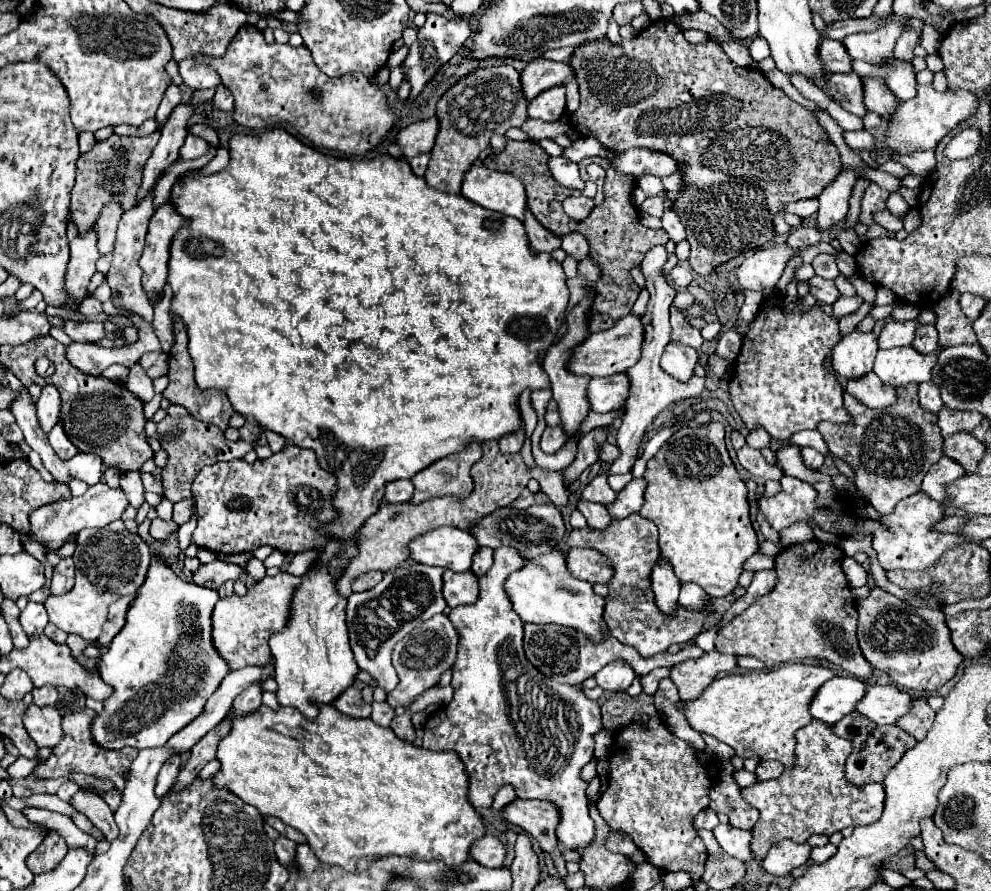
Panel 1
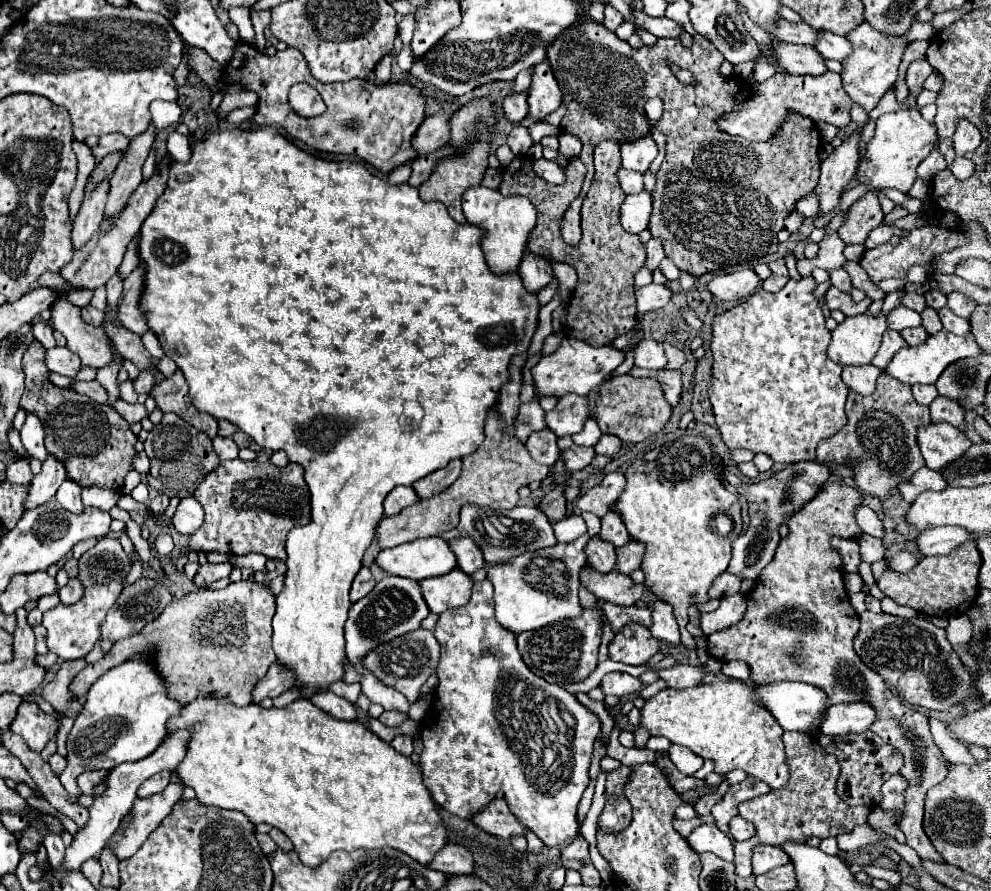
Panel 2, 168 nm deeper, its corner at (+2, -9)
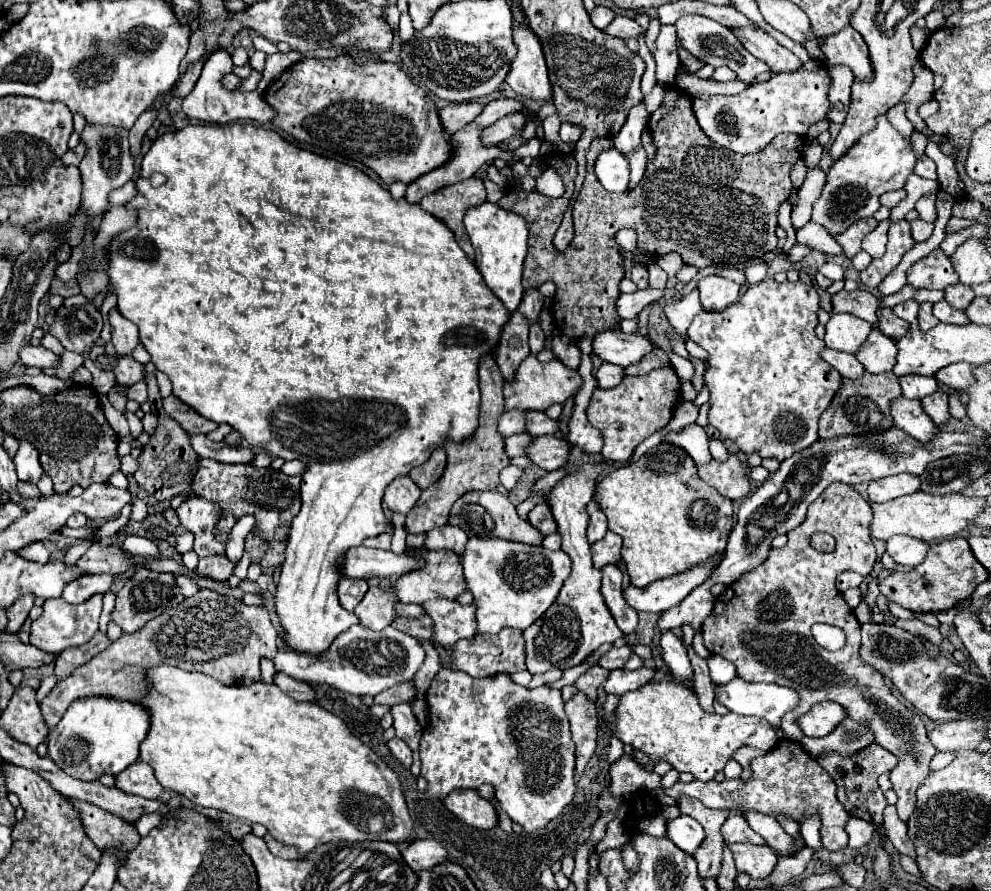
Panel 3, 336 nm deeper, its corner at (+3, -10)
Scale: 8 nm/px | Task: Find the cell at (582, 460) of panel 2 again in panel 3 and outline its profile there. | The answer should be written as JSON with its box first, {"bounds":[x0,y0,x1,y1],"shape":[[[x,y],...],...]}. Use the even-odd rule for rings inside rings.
{"bounds":[528,436,572,472],"shape":[[[554,436],[536,438],[534,446],[530,446],[530,450],[528,450],[528,458],[536,466],[540,466],[548,472],[564,468],[570,460],[570,454],[572,454],[572,446],[566,440],[558,440]]]}

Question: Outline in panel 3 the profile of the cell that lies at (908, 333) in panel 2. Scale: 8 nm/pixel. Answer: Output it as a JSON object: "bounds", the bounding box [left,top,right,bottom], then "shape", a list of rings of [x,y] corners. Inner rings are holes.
{"bounds":[878,308,910,340],"shape":[[[880,308],[880,318],[878,320],[880,320],[880,330],[894,340],[900,340],[910,330],[910,324],[902,318],[896,318],[890,308]]]}

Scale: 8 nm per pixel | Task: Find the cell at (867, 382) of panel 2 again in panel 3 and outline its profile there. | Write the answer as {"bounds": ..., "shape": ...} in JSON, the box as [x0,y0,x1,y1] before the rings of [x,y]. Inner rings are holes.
{"bounds":[822,348,864,380],"shape":[[[824,348],[822,350],[822,358],[830,364],[830,366],[834,366],[840,374],[842,374],[842,378],[854,378],[854,380],[858,380],[858,378],[862,378],[864,376],[864,366],[856,360],[856,356],[852,356],[852,354],[842,354],[842,352],[836,352],[836,350],[830,350],[830,348]]]}

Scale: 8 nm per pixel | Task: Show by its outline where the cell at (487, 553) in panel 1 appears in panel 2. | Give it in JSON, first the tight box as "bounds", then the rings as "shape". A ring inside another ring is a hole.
{"bounds":[447,537,483,575],"shape":[[[459,537],[459,539],[451,539],[447,543],[451,545],[451,551],[457,557],[457,567],[461,571],[465,571],[467,575],[473,575],[477,569],[483,567],[483,553],[477,549],[477,545],[471,539]]]}

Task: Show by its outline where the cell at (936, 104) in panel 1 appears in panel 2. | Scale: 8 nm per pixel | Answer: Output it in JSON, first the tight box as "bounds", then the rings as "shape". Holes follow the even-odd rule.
{"bounds":[857,109,937,193],"shape":[[[901,109],[895,113],[881,115],[877,119],[875,135],[865,147],[865,157],[857,167],[857,179],[859,183],[867,185],[871,191],[879,189],[897,189],[901,193],[907,193],[917,179],[917,165],[927,157],[931,147],[937,141],[937,129],[927,123],[919,109]]]}

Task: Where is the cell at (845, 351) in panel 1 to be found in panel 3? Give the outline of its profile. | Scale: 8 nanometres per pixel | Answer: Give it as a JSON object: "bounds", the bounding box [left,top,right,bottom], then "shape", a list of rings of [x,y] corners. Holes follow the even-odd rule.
{"bounds":[824,314,874,354],"shape":[[[832,314],[830,322],[826,324],[824,342],[832,350],[856,354],[872,330],[874,330],[874,324],[870,324],[858,316]]]}

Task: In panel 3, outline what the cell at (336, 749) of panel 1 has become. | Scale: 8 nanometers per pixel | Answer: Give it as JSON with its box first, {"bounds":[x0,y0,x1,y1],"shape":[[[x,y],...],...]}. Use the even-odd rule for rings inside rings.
{"bounds":[140,666,414,858],"shape":[[[158,666],[158,668],[150,670],[148,678],[150,678],[152,690],[140,702],[150,708],[152,724],[150,724],[150,734],[146,736],[146,742],[142,742],[140,760],[154,768],[156,778],[164,788],[170,788],[178,794],[184,794],[194,806],[214,808],[214,810],[220,810],[220,812],[228,812],[236,818],[242,818],[248,824],[258,822],[258,824],[266,826],[268,832],[278,842],[296,848],[302,858],[306,858],[310,852],[314,852],[314,848],[328,844],[328,842],[334,842],[334,840],[344,840],[344,842],[384,840],[384,842],[394,842],[394,844],[410,842],[412,830],[414,830],[414,820],[410,816],[398,774],[374,750],[370,750],[370,746],[362,744],[360,738],[350,732],[346,722],[342,722],[340,718],[336,718],[334,714],[324,710],[322,706],[296,702],[288,694],[282,694],[282,690],[278,690],[278,686],[274,686],[274,684],[266,686],[266,684],[258,682],[258,684],[250,684],[250,686],[224,686],[224,684],[216,682],[214,678],[210,678],[206,674],[186,672],[186,670],[180,670],[180,668],[174,668],[174,666]]]}

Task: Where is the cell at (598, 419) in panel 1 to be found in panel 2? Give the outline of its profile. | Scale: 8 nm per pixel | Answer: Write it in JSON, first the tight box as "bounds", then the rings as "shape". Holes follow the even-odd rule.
{"bounds":[523,429,559,467],"shape":[[[543,429],[533,433],[529,439],[523,441],[523,445],[527,445],[529,455],[537,461],[543,463],[547,467],[555,465],[559,459],[559,447],[557,447],[557,435],[551,429]]]}

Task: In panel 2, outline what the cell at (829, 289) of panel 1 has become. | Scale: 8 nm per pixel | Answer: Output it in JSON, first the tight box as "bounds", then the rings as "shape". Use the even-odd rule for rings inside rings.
{"bounds":[825,287,871,315],"shape":[[[829,287],[829,291],[825,293],[825,303],[827,303],[827,307],[831,311],[837,309],[837,311],[841,311],[845,315],[857,315],[857,313],[865,313],[869,309],[871,299],[863,299],[863,301],[855,303],[849,293],[839,291],[837,287]]]}

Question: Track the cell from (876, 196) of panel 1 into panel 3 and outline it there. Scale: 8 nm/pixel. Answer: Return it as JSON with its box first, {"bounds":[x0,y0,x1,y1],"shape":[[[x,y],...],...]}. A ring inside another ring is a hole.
{"bounds":[834,218,878,258],"shape":[[[864,218],[864,220],[856,220],[852,226],[848,226],[844,232],[836,234],[834,240],[844,248],[844,254],[848,258],[852,258],[856,252],[860,252],[860,244],[862,244],[862,238],[872,232],[874,228],[878,226],[878,220],[876,218]]]}

